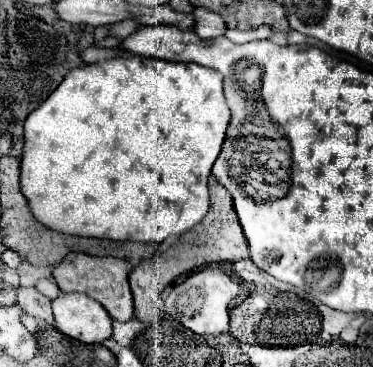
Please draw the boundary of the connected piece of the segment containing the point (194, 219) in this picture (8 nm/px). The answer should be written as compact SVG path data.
M124 54L98 64L88 64L74 68L64 76L64 82L38 106L24 122L24 154L22 154L22 174L20 186L36 218L64 234L88 236L88 238L108 238L108 240L134 240L134 242L164 242L168 236L180 236L194 224L198 224L208 212L208 178L212 166L222 150L226 128L230 124L230 108L224 98L222 74L206 66L188 62L168 62L158 58L144 58L134 54Z

